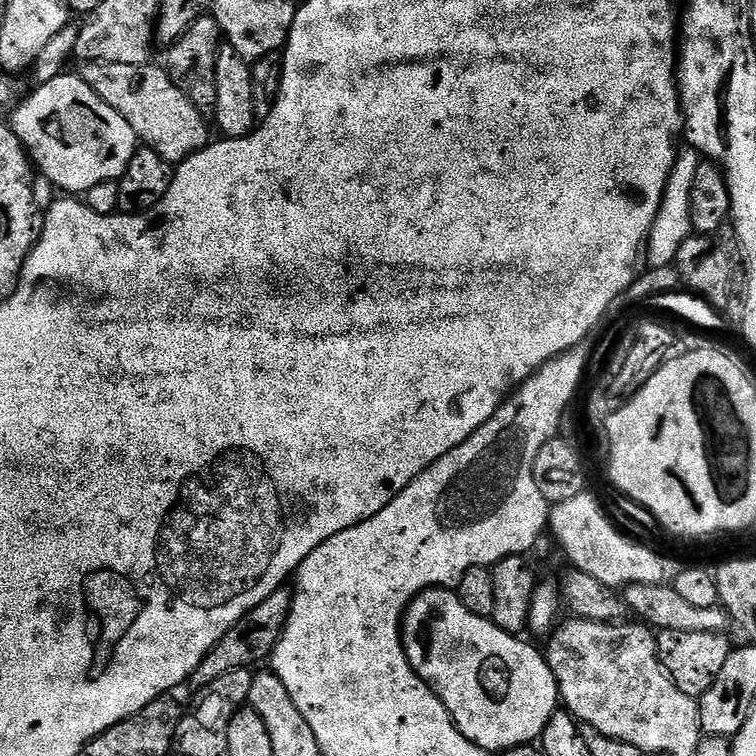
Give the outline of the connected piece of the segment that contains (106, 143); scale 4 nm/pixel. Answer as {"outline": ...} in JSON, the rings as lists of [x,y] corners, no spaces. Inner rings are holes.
{"outline":[[[68,75],[33,87],[33,92],[11,109],[10,127],[39,175],[50,178],[61,193],[83,194],[98,182],[119,181],[138,141],[130,122],[118,110],[106,106],[79,75]]]}

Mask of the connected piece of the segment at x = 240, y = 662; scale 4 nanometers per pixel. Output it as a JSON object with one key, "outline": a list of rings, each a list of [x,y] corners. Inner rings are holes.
{"outline":[[[287,587],[278,589],[270,598],[263,600],[253,612],[248,612],[229,630],[223,638],[216,643],[208,652],[208,657],[193,670],[190,677],[190,684],[196,690],[203,690],[210,686],[210,682],[218,682],[222,674],[242,670],[243,668],[252,670],[269,659],[276,644],[282,638],[284,627],[288,621],[288,615],[292,609],[292,592]]]}

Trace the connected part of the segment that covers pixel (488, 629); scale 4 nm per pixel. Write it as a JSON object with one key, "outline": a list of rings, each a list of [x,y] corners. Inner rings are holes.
{"outline":[[[427,588],[417,594],[404,611],[402,639],[410,666],[432,687],[432,693],[452,715],[456,728],[489,754],[504,754],[509,748],[539,741],[546,722],[558,711],[560,691],[545,653],[532,644],[523,644],[519,635],[502,630],[489,617],[466,610],[455,591]]]}

